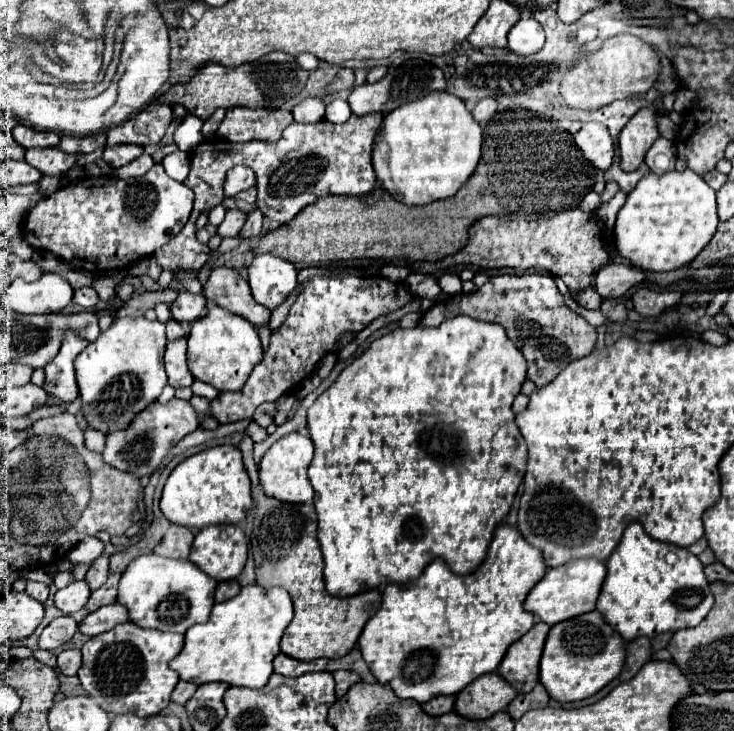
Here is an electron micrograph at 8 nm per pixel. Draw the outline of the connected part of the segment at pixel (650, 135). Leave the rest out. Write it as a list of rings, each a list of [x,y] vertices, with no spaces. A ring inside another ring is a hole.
[[[648,107],[640,109],[620,131],[620,167],[624,171],[636,171],[658,137],[656,111]]]

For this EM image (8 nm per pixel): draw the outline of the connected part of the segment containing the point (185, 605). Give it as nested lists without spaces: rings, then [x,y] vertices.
[[[154,553],[136,557],[120,577],[118,603],[128,609],[130,621],[144,629],[186,633],[196,623],[206,623],[214,605],[216,581],[190,561],[174,561]]]

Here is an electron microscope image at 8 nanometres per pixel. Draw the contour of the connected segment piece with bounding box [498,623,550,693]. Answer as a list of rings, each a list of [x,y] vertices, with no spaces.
[[[536,623],[520,641],[516,641],[502,659],[498,675],[518,693],[530,693],[538,685],[538,665],[550,625]]]

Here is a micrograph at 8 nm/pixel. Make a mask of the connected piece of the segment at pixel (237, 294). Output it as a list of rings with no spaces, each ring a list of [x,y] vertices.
[[[228,267],[212,269],[208,283],[204,287],[204,295],[222,309],[242,315],[254,327],[262,327],[270,321],[270,311],[262,309],[262,305],[258,305],[252,299],[248,281],[242,279],[234,269]]]

